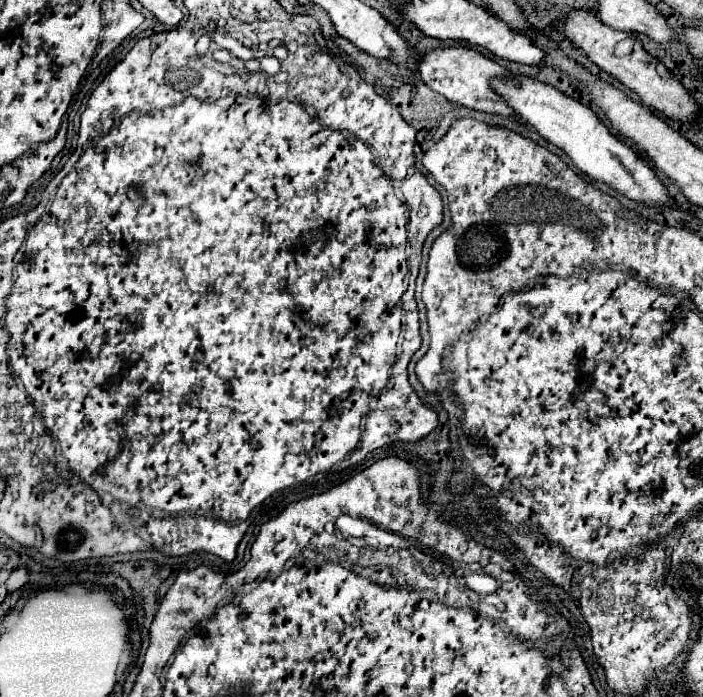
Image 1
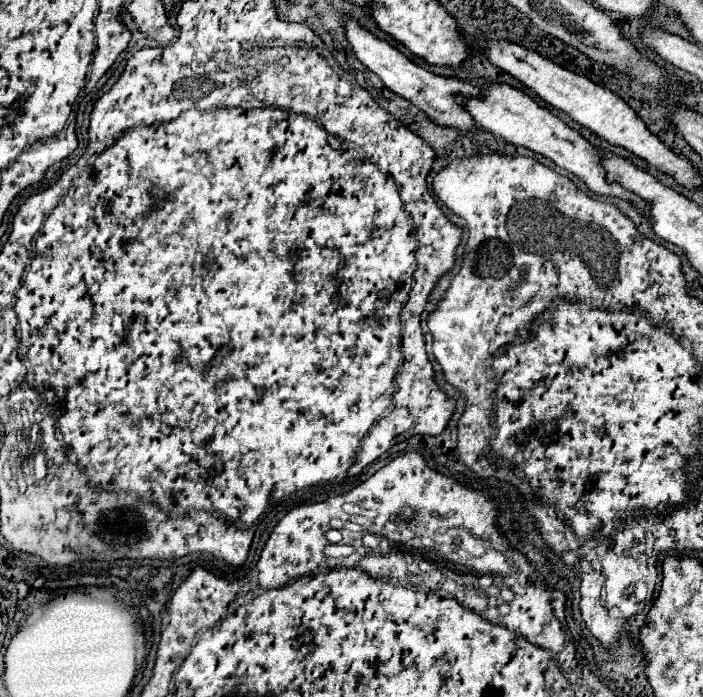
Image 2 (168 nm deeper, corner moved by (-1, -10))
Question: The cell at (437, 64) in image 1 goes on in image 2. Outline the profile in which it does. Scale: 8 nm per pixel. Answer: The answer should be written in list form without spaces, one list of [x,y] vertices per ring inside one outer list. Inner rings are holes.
[[[506,83],[484,85],[482,93],[484,93],[484,99],[470,99],[466,109],[472,113],[472,117],[484,131],[498,135],[512,145],[520,145],[534,153],[542,153],[542,157],[554,161],[558,167],[562,167],[562,169],[570,171],[572,175],[576,175],[578,179],[582,179],[590,191],[594,191],[598,195],[606,195],[606,197],[624,199],[624,201],[632,203],[640,215],[644,215],[644,217],[650,215],[648,201],[644,201],[642,197],[624,189],[620,183],[608,181],[608,173],[600,163],[602,161],[600,151],[594,145],[590,145],[576,129],[568,127],[564,121],[554,117],[548,109],[536,105],[536,101],[532,101],[526,93],[514,89]]]

